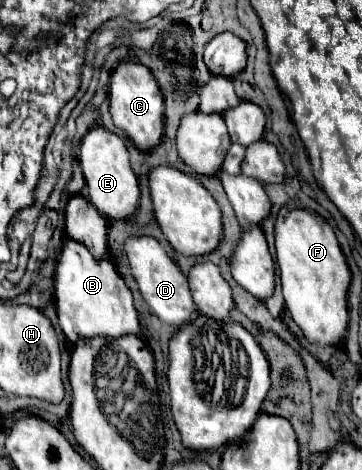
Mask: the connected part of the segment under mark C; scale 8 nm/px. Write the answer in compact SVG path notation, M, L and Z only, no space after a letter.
M121 62L115 68L109 80L109 110L113 116L113 124L119 126L133 140L137 150L149 152L151 148L161 144L165 104L159 84L155 82L149 68L133 62Z

